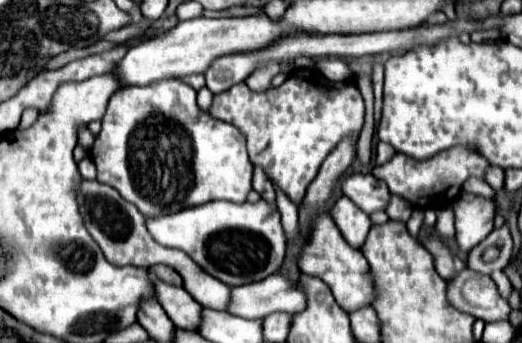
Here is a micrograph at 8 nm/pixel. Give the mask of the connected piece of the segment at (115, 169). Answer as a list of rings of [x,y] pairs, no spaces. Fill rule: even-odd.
[[[180,78],[160,80],[148,86],[118,88],[110,98],[102,118],[102,130],[90,148],[90,158],[96,164],[98,180],[116,188],[120,196],[132,202],[144,216],[164,216],[210,200],[240,204],[246,202],[246,196],[252,190],[252,162],[248,160],[242,132],[232,124],[202,112],[196,104],[196,90]]]

